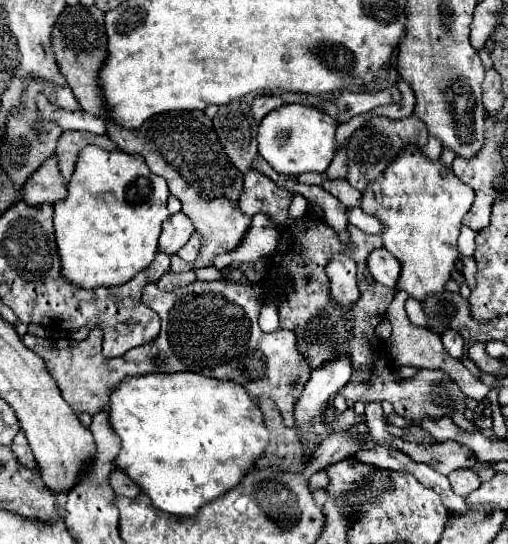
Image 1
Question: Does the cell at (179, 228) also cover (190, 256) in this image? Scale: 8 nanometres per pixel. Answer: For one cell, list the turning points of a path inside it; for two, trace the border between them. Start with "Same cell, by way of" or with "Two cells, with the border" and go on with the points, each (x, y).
Two cells, with the border (176, 255), (176, 253), (181, 248), (183, 248), (185, 244), (187, 244), (189, 238), (191, 238), (191, 236), (194, 233)

